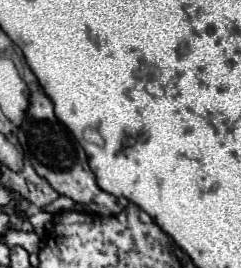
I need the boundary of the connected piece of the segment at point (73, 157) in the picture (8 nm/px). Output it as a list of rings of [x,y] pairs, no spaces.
[[[38,82],[30,84],[30,106],[26,110],[26,116],[22,124],[18,126],[18,142],[24,150],[24,156],[30,160],[32,168],[50,182],[50,186],[68,198],[72,198],[78,204],[86,204],[92,212],[100,216],[112,216],[122,212],[128,206],[126,198],[112,196],[98,188],[96,176],[88,166],[86,152],[76,142],[72,132],[54,116],[52,100],[40,90]]]

